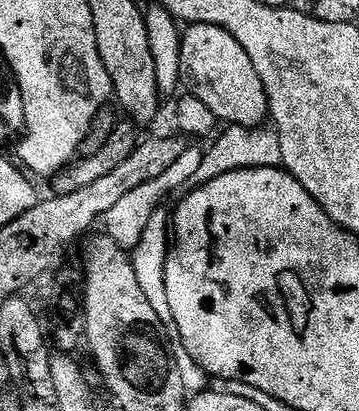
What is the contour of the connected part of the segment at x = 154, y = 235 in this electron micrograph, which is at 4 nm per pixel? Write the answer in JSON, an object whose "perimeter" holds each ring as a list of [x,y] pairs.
{"perimeter":[[[158,208],[152,218],[150,218],[138,245],[132,250],[132,264],[137,274],[138,285],[142,288],[142,293],[154,308],[154,313],[161,318],[166,327],[167,335],[171,339],[172,351],[175,353],[175,359],[178,361],[179,373],[182,378],[182,385],[187,394],[200,394],[207,390],[210,385],[210,377],[200,366],[186,353],[185,346],[181,343],[181,337],[178,333],[178,325],[174,322],[174,313],[171,312],[170,301],[167,300],[165,267],[168,264],[170,254],[170,213],[167,208]]]}

